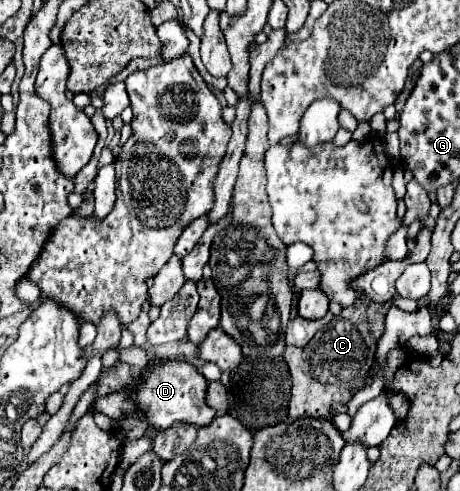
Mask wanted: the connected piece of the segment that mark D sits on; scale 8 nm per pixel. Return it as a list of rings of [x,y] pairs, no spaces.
[[[164,360],[156,364],[152,372],[148,372],[144,380],[136,386],[134,398],[140,404],[140,412],[144,414],[148,424],[156,430],[170,428],[174,422],[184,422],[200,428],[208,426],[216,418],[216,412],[208,408],[208,404],[204,404],[204,384],[208,384],[206,378],[192,364]]]

